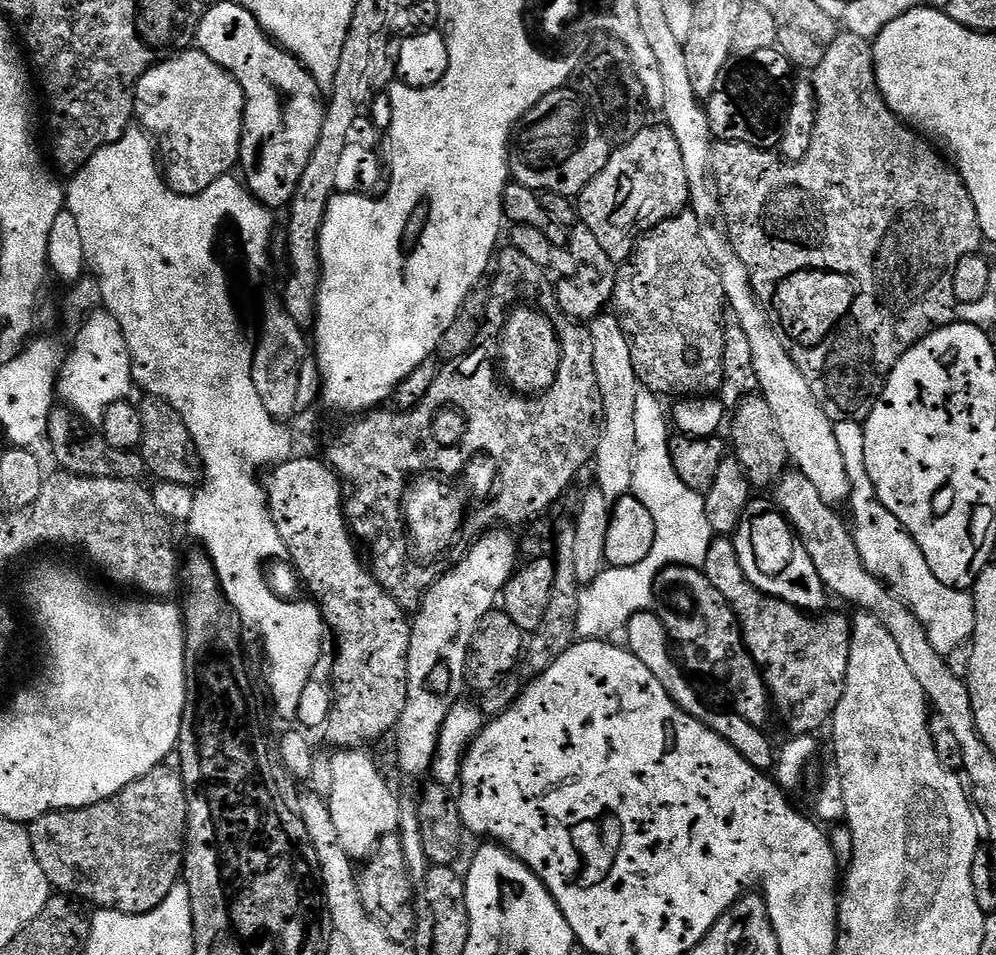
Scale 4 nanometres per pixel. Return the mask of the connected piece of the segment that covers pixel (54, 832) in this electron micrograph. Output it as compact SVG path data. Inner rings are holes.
M161 766L142 774L142 778L130 782L130 786L108 800L94 802L85 808L47 812L27 825L34 858L38 858L42 874L46 874L48 883L57 893L77 901L89 900L100 910L141 916L153 912L173 886L181 883L188 834L188 799L184 777L175 767L168 767Z

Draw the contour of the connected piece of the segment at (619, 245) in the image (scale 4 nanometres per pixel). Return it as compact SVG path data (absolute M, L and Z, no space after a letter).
M663 123L656 124L653 128L648 126L641 127L640 131L633 132L627 141L619 146L613 147L612 157L608 159L607 166L602 170L602 174L598 174L598 178L594 178L587 186L580 191L578 197L578 220L584 224L590 231L594 233L594 238L598 238L598 246L602 246L602 250L606 250L606 254L610 254L610 258L617 262L623 262L631 256L632 251L636 249L636 242L641 236L647 234L654 226L661 224L663 220L669 220L672 216L676 216L680 212L685 211L690 204L690 189L688 187L688 167L684 161L682 154L682 146L678 146L678 138L674 138L674 134Z

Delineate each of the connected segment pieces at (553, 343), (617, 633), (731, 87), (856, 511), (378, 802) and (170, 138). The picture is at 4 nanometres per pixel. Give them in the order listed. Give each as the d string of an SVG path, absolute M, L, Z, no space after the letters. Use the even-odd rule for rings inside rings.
M526 306L515 307L501 329L500 370L503 379L513 391L521 395L540 395L553 384L561 365L561 346L555 323L542 313Z
M640 390L634 415L637 452L631 495L636 496L654 518L653 548L637 565L605 567L594 582L581 587L578 598L577 637L585 640L606 638L608 644L619 649L628 649L630 644L628 619L653 607L656 579L660 574L676 566L703 569L706 550L710 550L714 539L710 522L706 522L703 495L690 490L690 486L678 478L678 470L674 470L674 462L670 458L670 416L660 404L663 404L661 397L655 392Z
M777 47L732 58L718 75L713 93L706 100L713 137L729 144L749 144L765 150L779 149L792 101L793 83L793 66Z
M842 422L836 425L836 437L838 447L842 449L842 458L846 458L846 474L850 474L850 524L854 529L852 537L858 546L858 554L866 570L883 580L908 605L908 609L928 631L930 642L938 650L938 654L946 658L954 650L958 650L958 646L971 641L972 627L976 621L972 593L968 590L947 588L942 582L938 582L938 578L934 578L934 570L930 570L914 538L905 530L902 522L898 522L898 518L894 518L894 514L890 514L890 510L882 506L874 490L874 482L870 482L870 474L866 474L866 438L863 424Z
M350 748L333 755L334 790L326 799L330 814L334 814L338 838L353 858L371 857L380 839L393 835L400 826L401 801L396 800L391 786L384 781L379 766L366 753L367 751L358 748Z
M199 50L181 52L156 64L136 83L136 114L139 127L158 138L162 172L166 183L180 196L197 196L218 178L229 175L240 162L240 143L244 137L244 91L236 79Z

